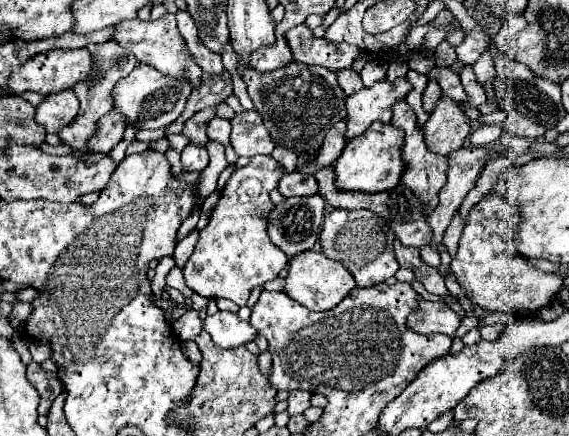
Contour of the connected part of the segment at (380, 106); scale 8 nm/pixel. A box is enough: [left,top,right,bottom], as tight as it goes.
[345,79,411,139]

